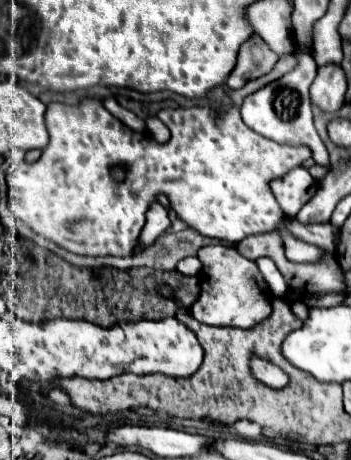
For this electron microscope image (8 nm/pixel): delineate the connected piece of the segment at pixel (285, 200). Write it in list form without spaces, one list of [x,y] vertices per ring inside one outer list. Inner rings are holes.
[[[297,166],[287,176],[273,180],[273,196],[287,216],[297,216],[301,206],[313,196],[317,182],[307,168]]]

